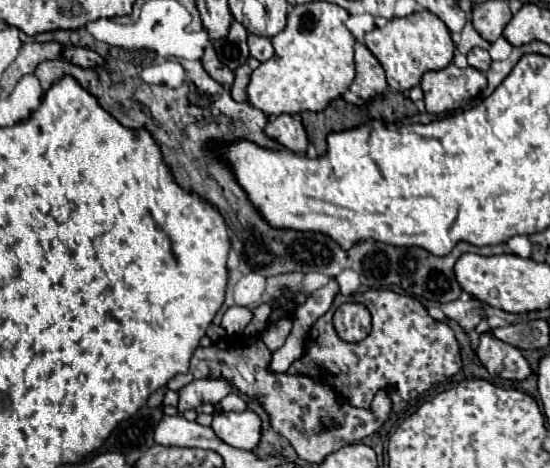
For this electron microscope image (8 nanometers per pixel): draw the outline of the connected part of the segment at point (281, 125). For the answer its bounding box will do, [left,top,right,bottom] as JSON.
[265,114,307,154]

